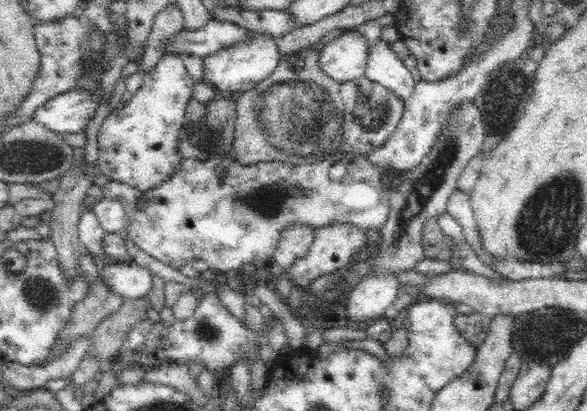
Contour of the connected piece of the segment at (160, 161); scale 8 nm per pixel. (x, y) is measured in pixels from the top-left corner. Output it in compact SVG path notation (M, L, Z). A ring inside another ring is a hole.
M166 54L143 75L140 89L121 110L108 114L97 136L99 158L96 164L107 179L113 179L145 192L172 177L182 157L178 150L180 127L186 103L192 98L195 80L186 72L177 54Z

